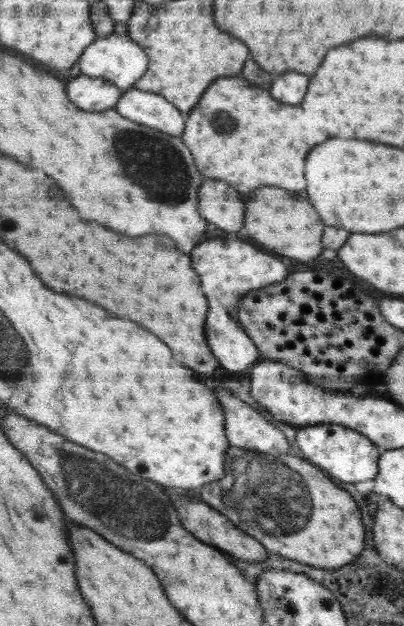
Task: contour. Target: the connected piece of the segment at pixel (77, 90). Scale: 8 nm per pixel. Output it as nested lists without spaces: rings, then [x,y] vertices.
[[[76,77],[66,85],[66,93],[74,105],[86,111],[104,111],[114,108],[124,91],[102,78]]]

